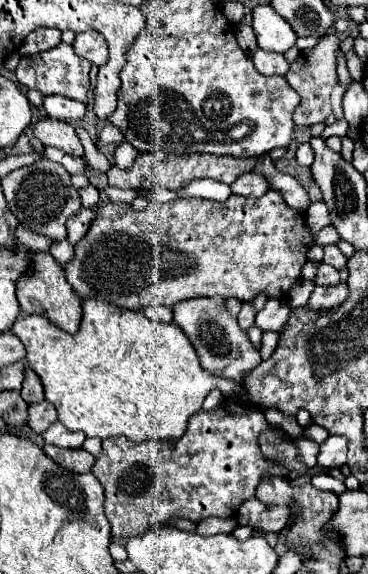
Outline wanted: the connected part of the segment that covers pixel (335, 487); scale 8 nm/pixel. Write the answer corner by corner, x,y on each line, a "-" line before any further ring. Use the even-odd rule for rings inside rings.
314,473
312,477
310,477
310,483
316,487
316,489
326,489
326,491
332,491
332,493
336,493
336,495
340,495
340,493
344,493
346,491
346,485
344,485
344,481
338,481
338,479
334,479
332,475
328,475
328,473

